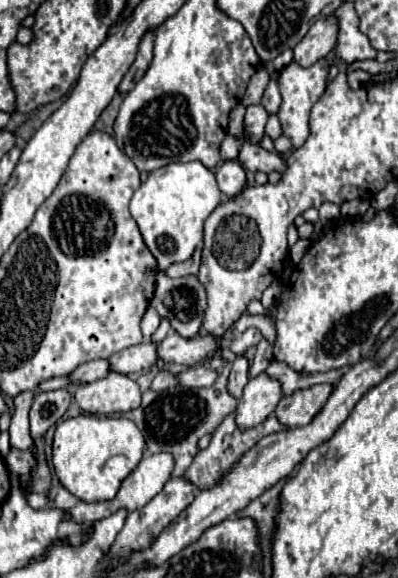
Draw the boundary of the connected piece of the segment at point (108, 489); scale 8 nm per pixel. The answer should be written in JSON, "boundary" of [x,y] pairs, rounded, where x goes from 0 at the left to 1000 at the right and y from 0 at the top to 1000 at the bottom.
{"boundary":[[[198,718],[143,739],[133,763],[133,804],[168,849],[214,870],[239,870],[294,856],[304,832],[349,804],[359,780],[359,749],[324,725]]]}

